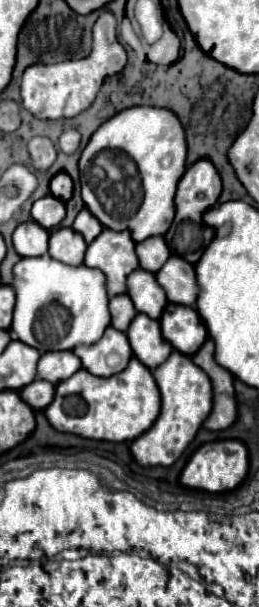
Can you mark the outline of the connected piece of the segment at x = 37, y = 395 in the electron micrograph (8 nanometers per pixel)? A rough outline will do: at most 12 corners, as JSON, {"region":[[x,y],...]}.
{"region":[[34,379],[20,391],[24,403],[36,411],[54,399],[54,385]]}

